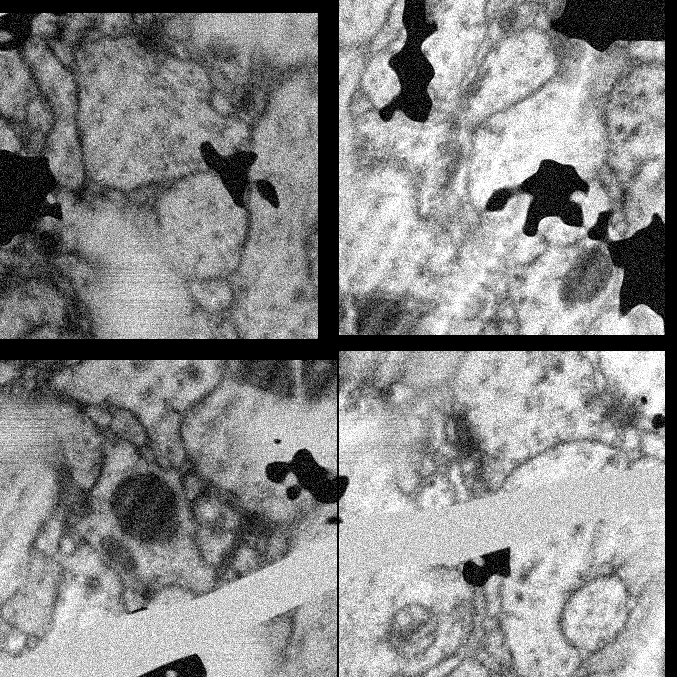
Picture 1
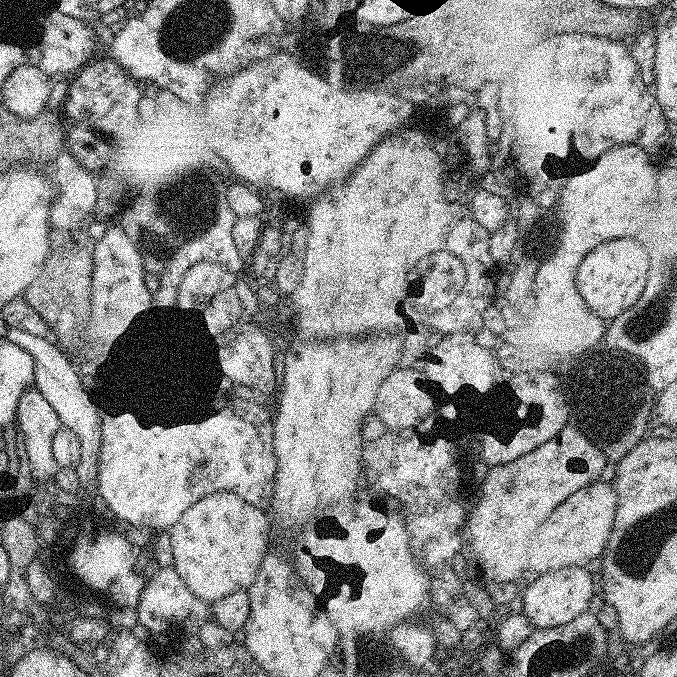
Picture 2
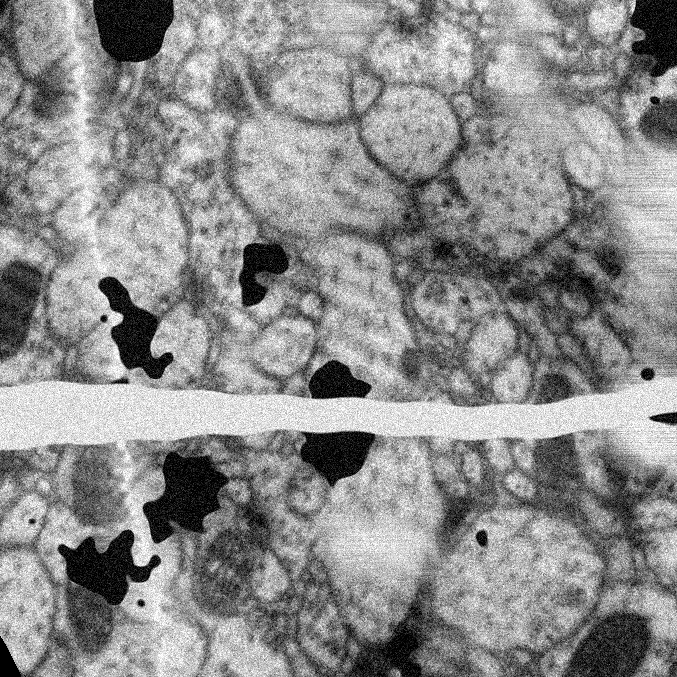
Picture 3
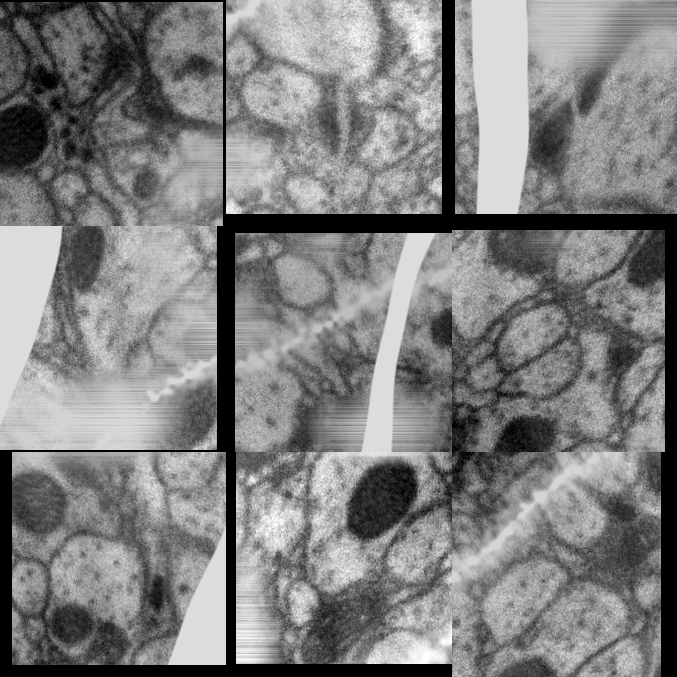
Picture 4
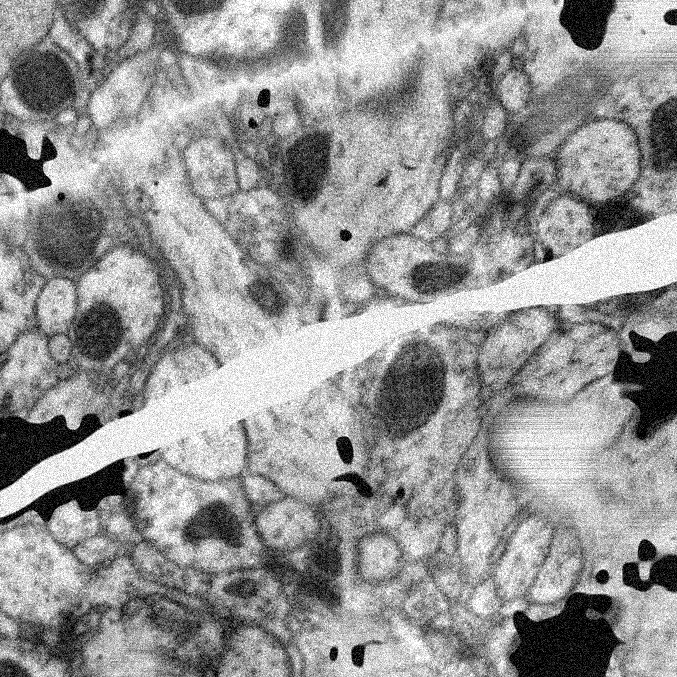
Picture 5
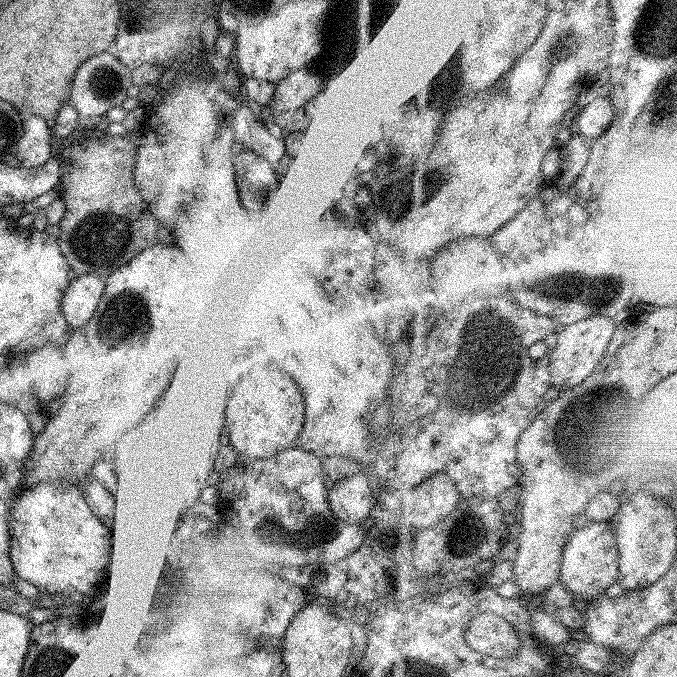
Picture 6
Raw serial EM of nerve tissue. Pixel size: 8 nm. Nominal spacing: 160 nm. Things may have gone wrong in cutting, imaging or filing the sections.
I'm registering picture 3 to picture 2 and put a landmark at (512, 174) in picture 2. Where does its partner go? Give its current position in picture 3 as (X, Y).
(272, 623)

